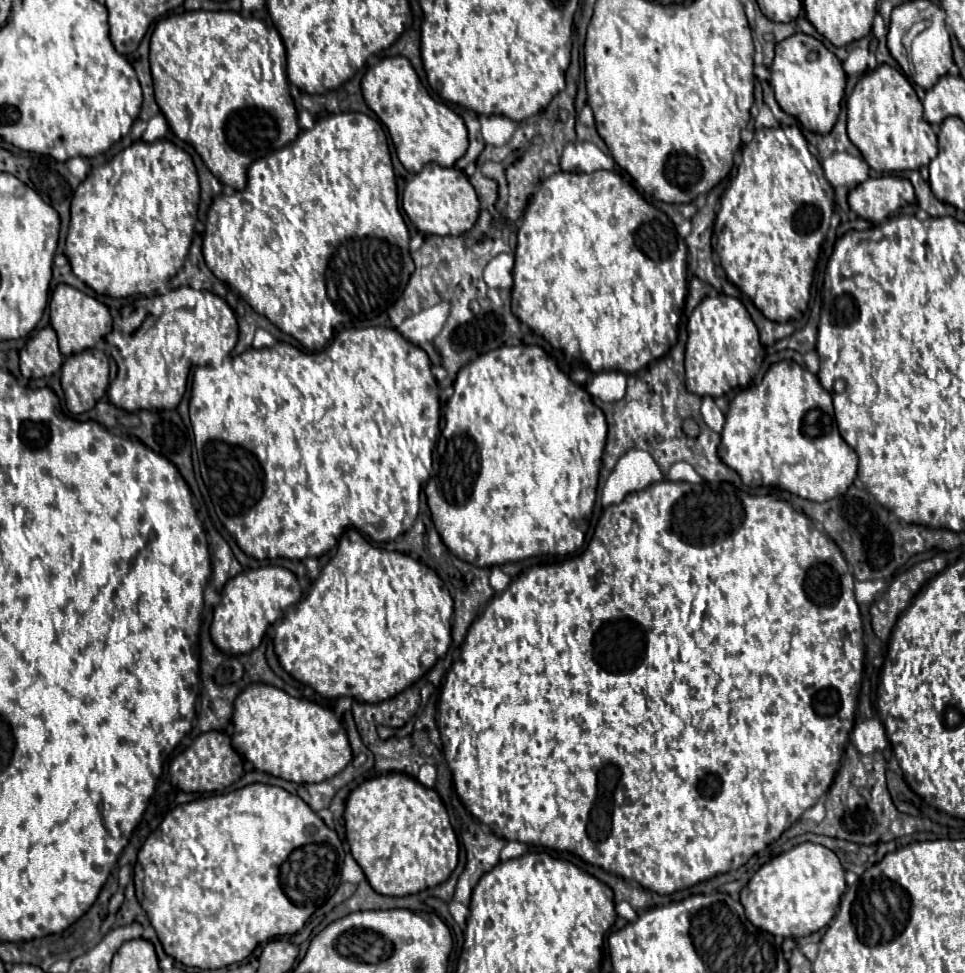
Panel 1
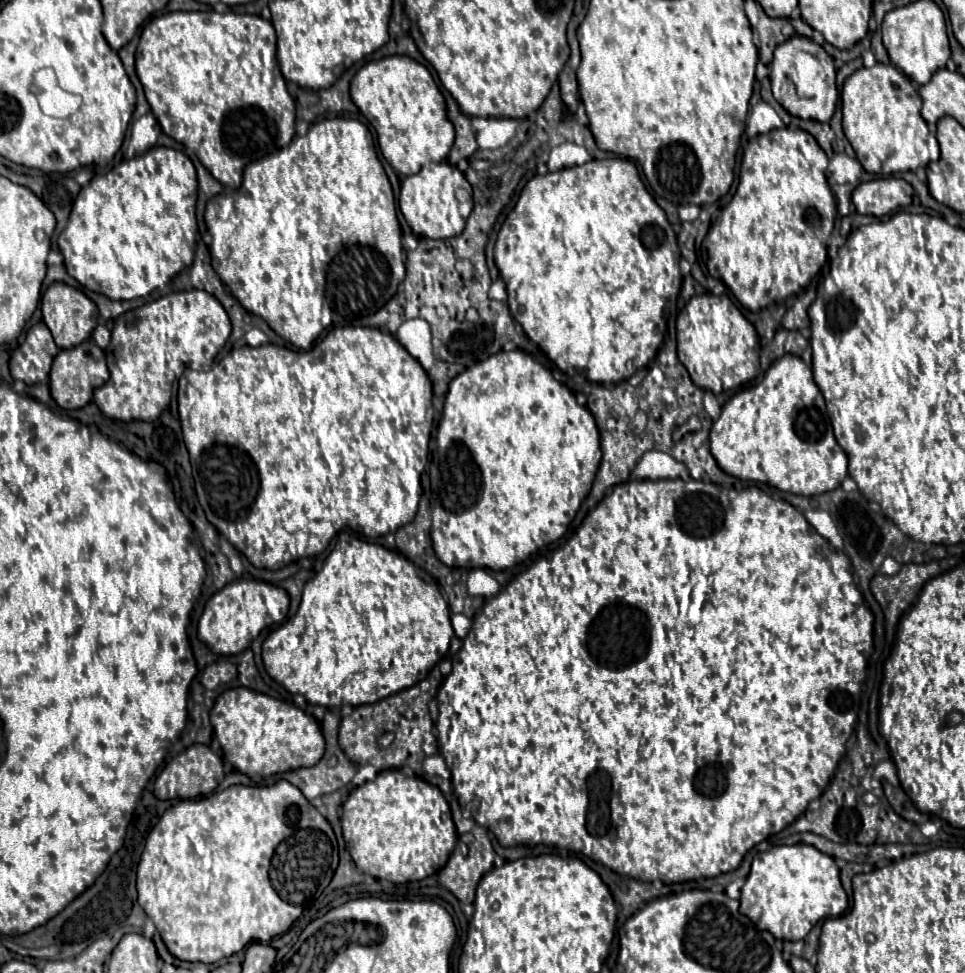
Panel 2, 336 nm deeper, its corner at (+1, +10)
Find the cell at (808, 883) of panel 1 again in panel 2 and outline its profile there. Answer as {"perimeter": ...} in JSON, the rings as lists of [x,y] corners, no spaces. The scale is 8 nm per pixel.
{"perimeter":[[[780,845],[758,853],[740,895],[740,913],[750,917],[758,929],[770,931],[776,939],[800,941],[810,929],[832,915],[842,915],[848,907],[846,891],[838,879],[836,861],[812,845]]]}

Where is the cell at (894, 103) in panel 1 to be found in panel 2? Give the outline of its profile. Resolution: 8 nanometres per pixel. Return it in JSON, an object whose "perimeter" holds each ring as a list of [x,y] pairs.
{"perimeter":[[[876,63],[874,67],[858,69],[842,87],[844,135],[856,151],[856,159],[868,173],[890,175],[916,171],[928,161],[937,161],[940,148],[936,136],[920,115],[922,99],[910,79],[894,65]]]}

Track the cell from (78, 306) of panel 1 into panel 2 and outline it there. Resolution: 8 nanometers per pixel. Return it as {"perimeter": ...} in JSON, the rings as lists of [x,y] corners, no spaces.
{"perimeter":[[[52,283],[46,293],[42,295],[42,315],[44,323],[48,325],[56,345],[60,349],[70,349],[86,341],[98,325],[98,307],[92,299],[88,299],[80,289],[70,287],[66,283]]]}

